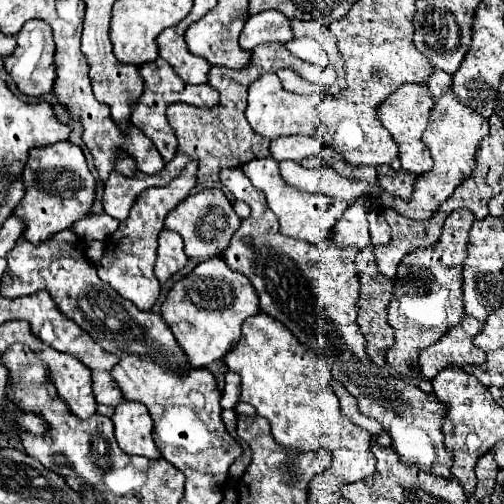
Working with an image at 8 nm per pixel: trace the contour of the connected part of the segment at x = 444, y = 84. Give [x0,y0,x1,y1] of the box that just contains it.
[429,69,451,101]

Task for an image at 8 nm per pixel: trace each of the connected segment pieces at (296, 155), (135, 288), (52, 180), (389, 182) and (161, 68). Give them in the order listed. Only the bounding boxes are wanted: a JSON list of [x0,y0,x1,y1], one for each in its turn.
[[271,135,321,161],[97,161,197,311],[13,141,95,243],[377,165,417,199],[131,57,219,163]]

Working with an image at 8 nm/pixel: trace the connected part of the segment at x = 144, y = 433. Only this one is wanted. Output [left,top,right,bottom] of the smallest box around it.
[111,399,161,459]

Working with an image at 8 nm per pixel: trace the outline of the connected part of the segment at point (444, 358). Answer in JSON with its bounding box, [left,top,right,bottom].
[419,315,485,379]

